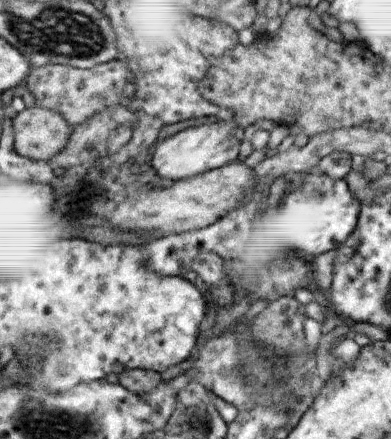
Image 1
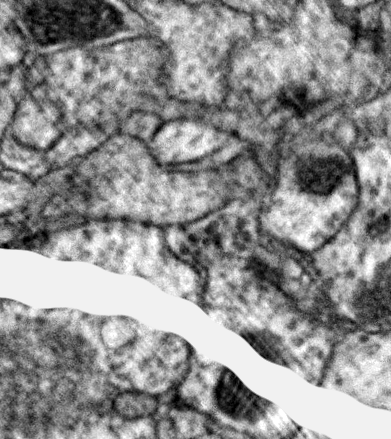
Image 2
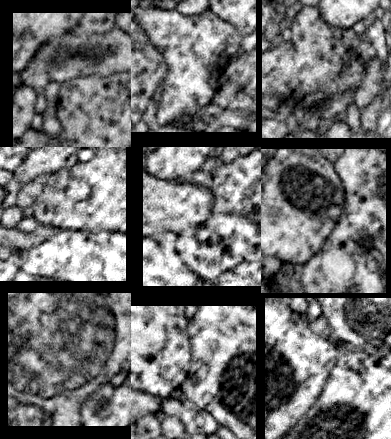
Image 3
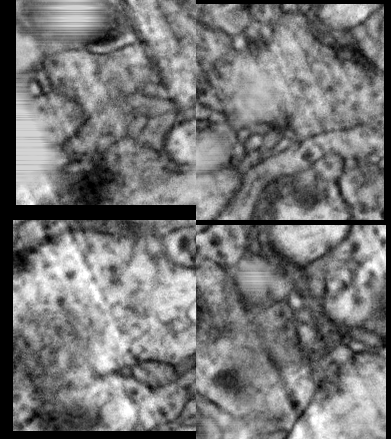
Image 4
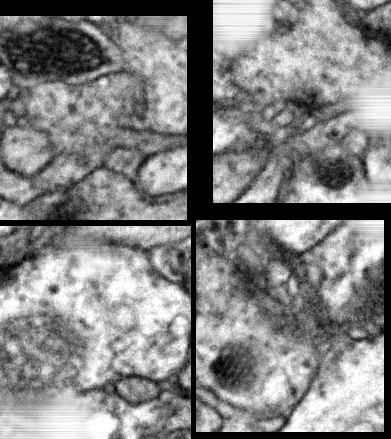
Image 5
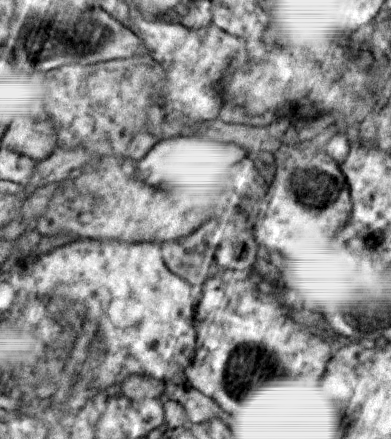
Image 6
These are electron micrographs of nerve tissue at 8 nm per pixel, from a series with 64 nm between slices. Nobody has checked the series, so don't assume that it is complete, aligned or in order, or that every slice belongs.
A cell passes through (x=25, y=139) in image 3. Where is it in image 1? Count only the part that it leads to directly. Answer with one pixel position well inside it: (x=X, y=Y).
(x=39, y=134)

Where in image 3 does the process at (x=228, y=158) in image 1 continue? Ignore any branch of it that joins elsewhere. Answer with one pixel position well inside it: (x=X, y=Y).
(x=186, y=154)

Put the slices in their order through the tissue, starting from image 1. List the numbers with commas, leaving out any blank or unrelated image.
1, 4, 5, 2, 6, 3

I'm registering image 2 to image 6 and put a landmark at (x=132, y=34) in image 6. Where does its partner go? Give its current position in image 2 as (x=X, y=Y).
(x=139, y=16)

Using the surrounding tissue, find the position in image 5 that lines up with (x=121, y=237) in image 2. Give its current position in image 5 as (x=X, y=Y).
(x=109, y=262)

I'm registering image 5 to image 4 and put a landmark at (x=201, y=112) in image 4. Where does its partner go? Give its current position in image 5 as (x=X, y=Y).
(x=226, y=91)

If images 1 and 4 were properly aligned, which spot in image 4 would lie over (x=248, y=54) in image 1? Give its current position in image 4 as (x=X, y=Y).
(x=240, y=58)

